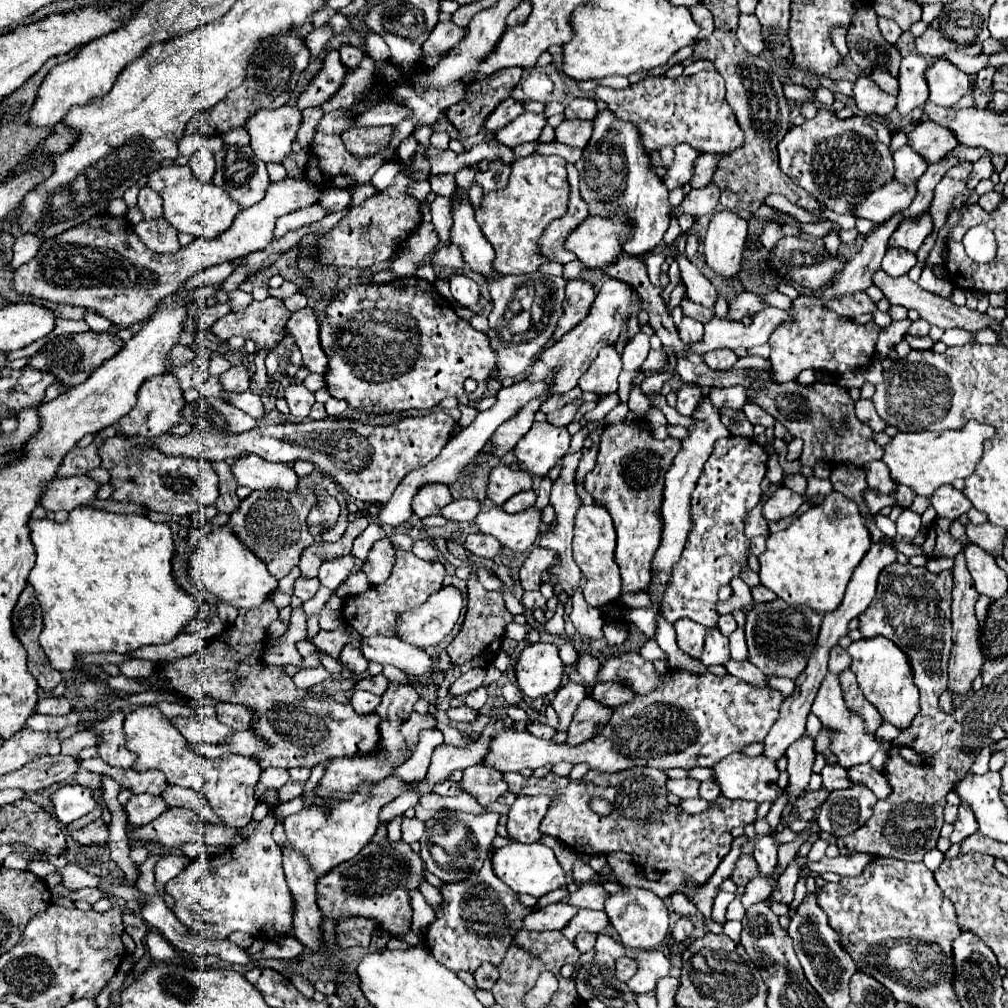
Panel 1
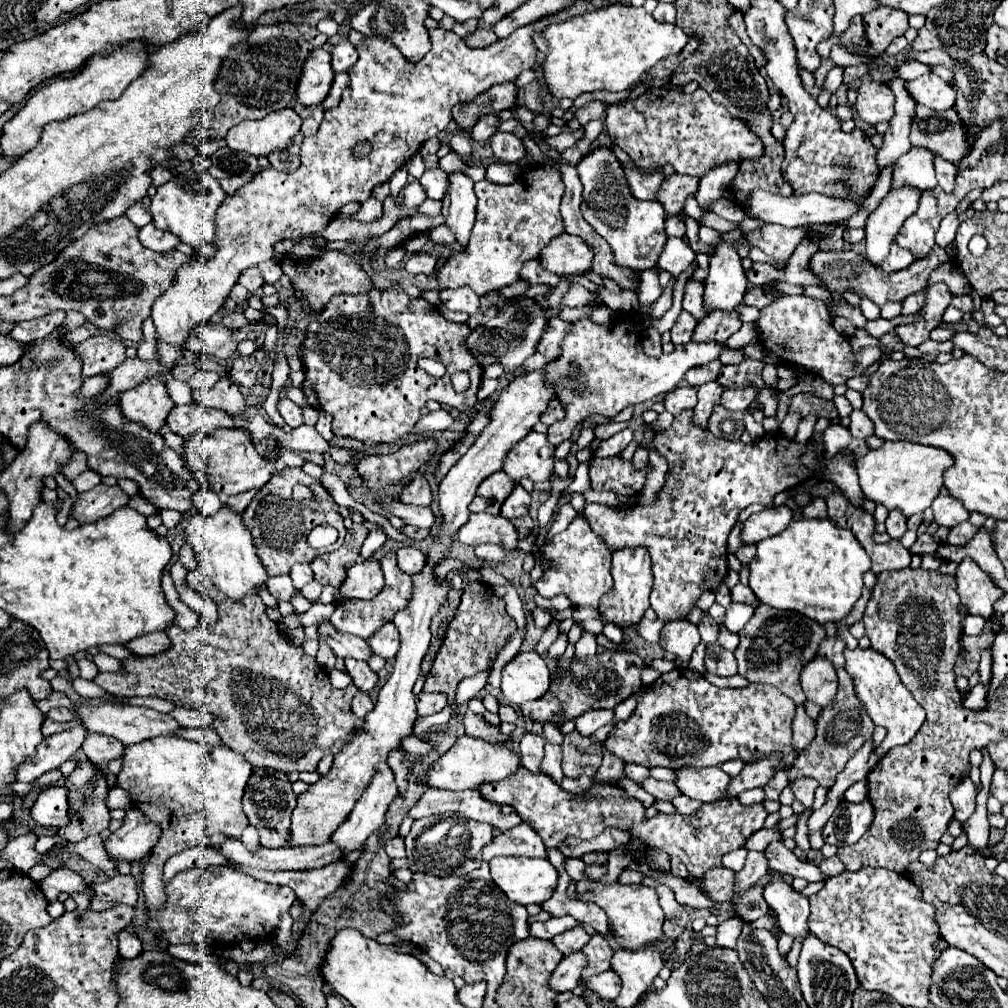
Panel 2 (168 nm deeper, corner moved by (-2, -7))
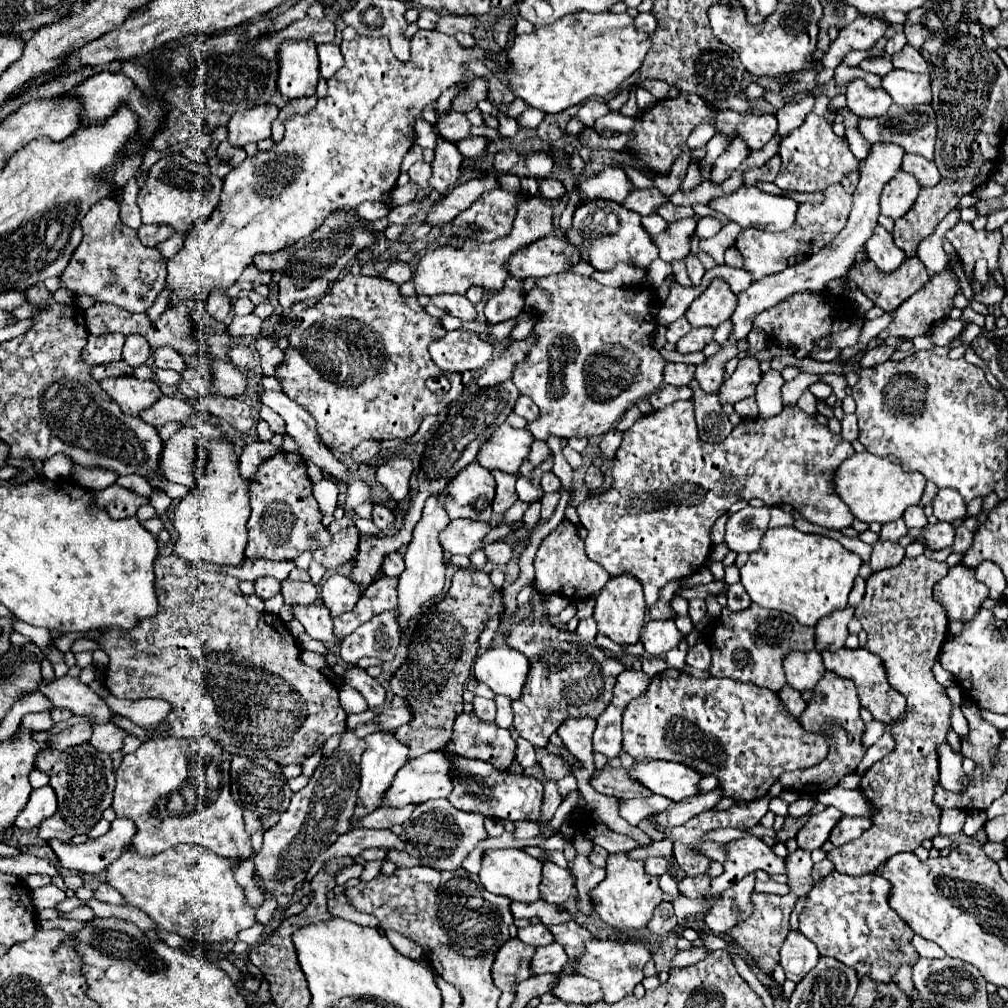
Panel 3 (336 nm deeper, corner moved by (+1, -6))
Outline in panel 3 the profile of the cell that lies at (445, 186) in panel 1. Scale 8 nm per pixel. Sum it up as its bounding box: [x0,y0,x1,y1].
[409,161,431,193]

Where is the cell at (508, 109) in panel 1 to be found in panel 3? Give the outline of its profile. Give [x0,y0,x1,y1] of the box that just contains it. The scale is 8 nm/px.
[437,111,473,143]

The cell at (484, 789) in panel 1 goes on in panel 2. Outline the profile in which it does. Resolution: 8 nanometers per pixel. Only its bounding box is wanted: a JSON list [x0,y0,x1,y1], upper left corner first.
[408,790,522,830]

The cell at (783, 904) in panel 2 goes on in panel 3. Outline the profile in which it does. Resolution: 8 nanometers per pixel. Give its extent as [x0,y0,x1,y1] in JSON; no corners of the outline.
[781,931,817,983]

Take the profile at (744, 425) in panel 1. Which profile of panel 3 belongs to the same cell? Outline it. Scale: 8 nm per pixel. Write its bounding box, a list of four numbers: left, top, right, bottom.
[693,389,733,443]

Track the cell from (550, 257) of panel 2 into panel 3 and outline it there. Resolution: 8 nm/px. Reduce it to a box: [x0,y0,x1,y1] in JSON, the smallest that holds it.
[507,235,581,279]

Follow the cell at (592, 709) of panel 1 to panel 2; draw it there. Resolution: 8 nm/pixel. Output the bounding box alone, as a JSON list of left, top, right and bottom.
[562,732,602,778]

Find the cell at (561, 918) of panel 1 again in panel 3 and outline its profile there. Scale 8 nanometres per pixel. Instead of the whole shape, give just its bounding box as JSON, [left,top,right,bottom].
[517,923,553,947]

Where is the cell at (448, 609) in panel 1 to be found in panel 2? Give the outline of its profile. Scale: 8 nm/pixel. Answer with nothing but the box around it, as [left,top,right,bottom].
[366,624,398,660]

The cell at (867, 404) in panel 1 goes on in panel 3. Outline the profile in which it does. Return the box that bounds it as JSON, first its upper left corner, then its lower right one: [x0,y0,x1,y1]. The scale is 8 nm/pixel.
[841,415,859,441]

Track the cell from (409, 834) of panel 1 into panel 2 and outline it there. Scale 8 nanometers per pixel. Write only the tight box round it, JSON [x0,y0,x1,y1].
[384,836,406,858]

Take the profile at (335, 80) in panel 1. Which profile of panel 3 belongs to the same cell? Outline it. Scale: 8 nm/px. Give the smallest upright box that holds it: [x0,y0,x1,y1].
[279,41,319,99]

